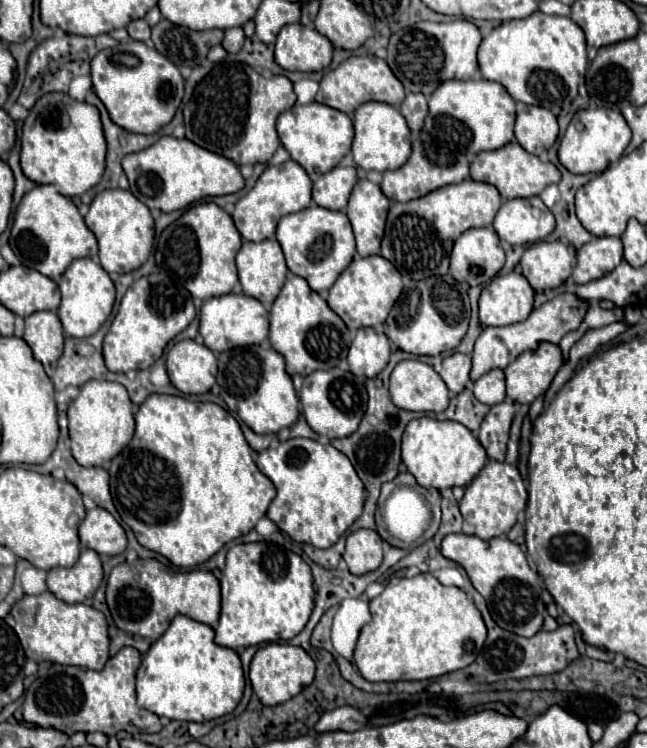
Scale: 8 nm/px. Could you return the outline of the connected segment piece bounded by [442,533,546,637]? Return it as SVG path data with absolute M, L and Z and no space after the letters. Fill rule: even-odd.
M452 533L442 541L442 555L466 569L474 589L486 599L496 625L522 637L534 637L542 629L546 607L540 597L542 589L538 583L538 575L528 567L524 551L514 541L506 537L482 541L472 535Z

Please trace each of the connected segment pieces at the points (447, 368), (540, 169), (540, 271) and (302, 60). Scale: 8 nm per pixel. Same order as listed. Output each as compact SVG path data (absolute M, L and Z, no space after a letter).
M450 353L448 357L444 357L442 361L442 371L440 371L440 377L444 379L446 387L452 391L452 393L460 393L466 383L470 381L470 355L464 355L464 353Z
M514 141L514 143L508 143L508 145L500 147L500 149L478 153L476 159L470 165L470 177L474 181L484 181L484 183L494 185L504 199L516 199L516 197L540 195L546 185L560 181L560 171L556 169L556 165L544 163L536 155L524 151Z
M538 241L526 247L520 267L530 285L540 289L560 287L576 265L576 251L562 241Z
M286 25L276 39L276 63L288 71L322 71L332 61L332 43L314 27Z

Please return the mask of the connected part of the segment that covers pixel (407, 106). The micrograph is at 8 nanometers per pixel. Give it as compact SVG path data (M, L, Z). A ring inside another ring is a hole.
M406 93L406 99L400 107L400 113L404 115L408 127L412 131L418 131L422 129L424 125L424 119L428 115L428 103L426 103L426 97L422 93Z

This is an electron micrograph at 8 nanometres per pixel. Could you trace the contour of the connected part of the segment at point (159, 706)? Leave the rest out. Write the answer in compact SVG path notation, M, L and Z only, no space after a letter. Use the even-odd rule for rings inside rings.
M176 615L166 633L144 655L138 675L138 705L158 717L178 721L210 721L232 713L244 693L244 671L232 649L214 643L214 629L186 615Z

